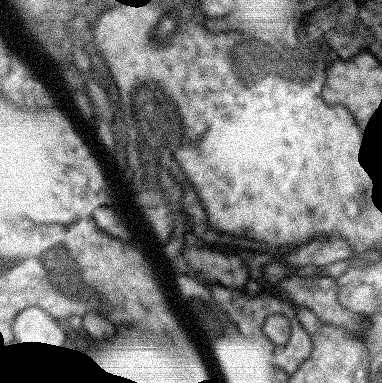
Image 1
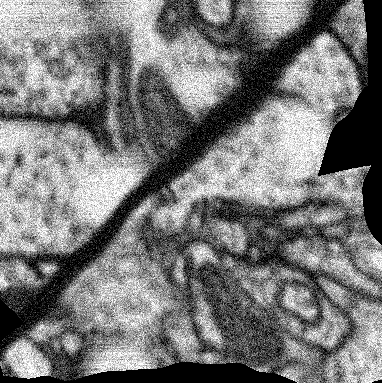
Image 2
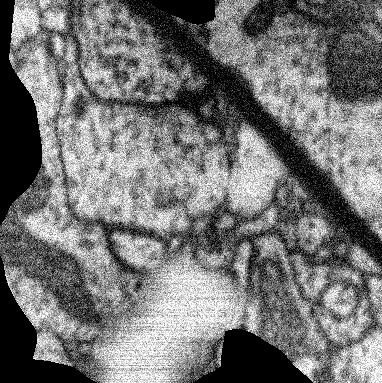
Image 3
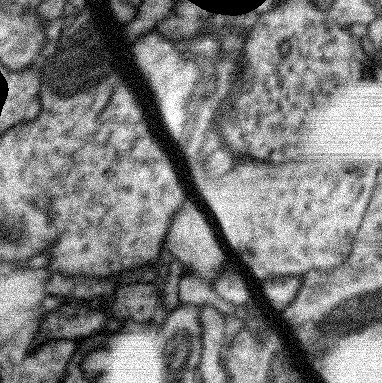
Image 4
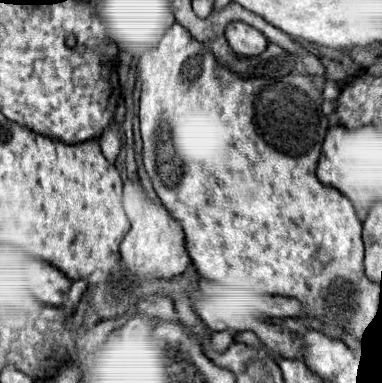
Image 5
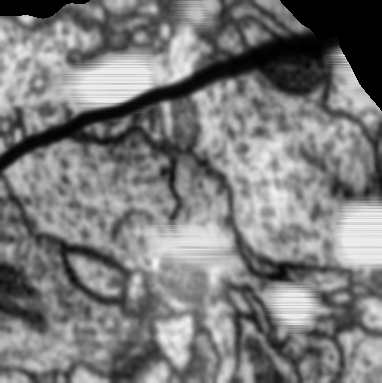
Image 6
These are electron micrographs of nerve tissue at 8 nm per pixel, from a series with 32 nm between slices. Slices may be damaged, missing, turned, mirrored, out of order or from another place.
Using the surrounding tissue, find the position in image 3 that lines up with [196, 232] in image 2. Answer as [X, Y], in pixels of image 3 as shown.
[270, 223]

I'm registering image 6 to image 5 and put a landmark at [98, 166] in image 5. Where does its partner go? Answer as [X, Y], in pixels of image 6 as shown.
[144, 158]

